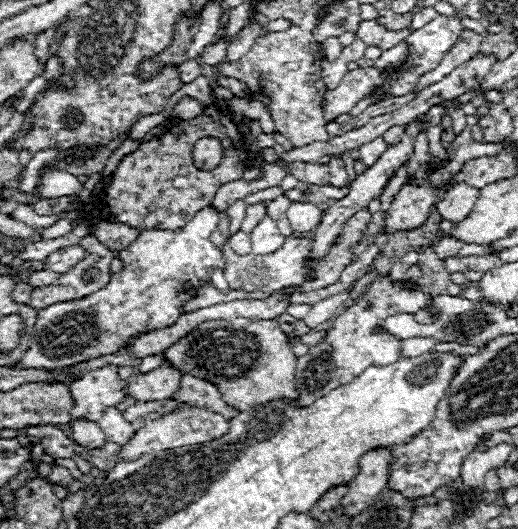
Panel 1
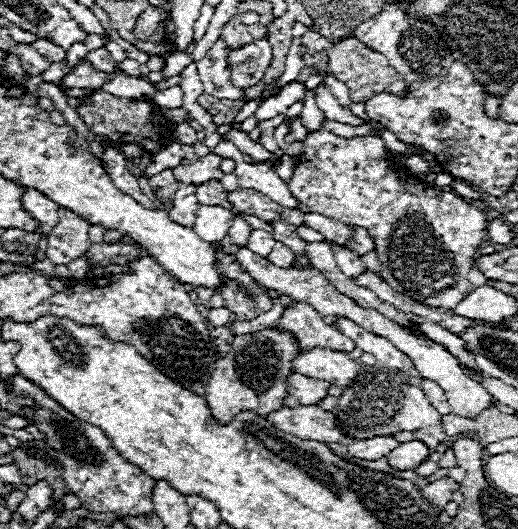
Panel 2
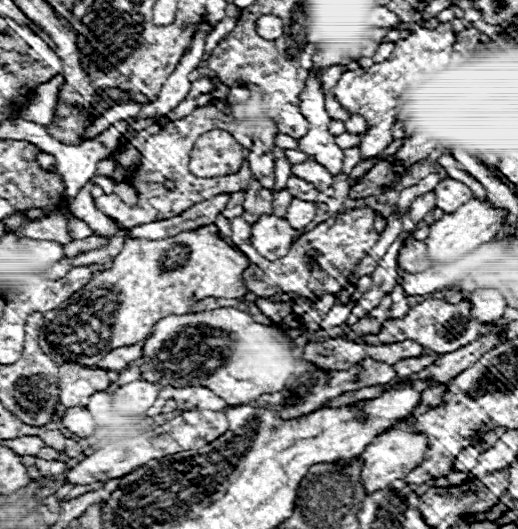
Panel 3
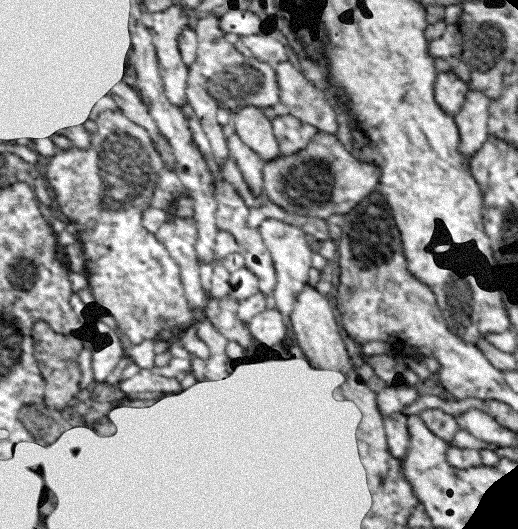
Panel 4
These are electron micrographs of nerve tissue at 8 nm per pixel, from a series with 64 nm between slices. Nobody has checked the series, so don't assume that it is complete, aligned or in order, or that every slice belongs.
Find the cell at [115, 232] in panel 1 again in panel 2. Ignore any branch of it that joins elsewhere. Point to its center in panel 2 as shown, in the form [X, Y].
[361, 243]

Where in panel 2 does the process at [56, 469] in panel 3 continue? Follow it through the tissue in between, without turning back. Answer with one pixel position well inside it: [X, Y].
[438, 493]

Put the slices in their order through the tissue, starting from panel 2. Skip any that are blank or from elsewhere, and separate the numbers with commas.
2, 4, 1, 3

